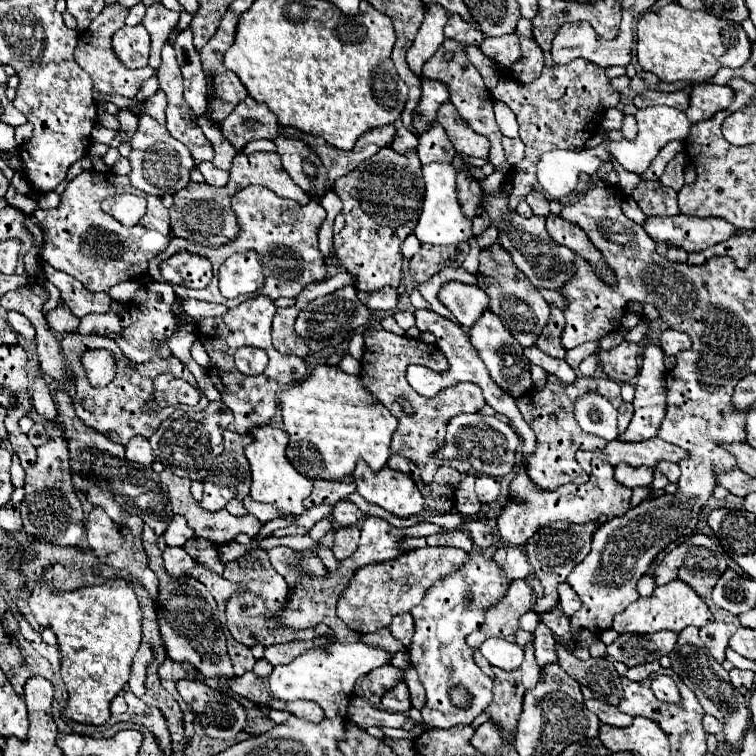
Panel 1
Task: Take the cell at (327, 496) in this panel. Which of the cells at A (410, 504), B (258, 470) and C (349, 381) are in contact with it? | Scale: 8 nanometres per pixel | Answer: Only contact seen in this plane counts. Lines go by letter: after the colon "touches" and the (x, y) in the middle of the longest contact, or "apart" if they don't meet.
A: touches (354, 482)
B: touches (308, 496)
C: touches (331, 480)

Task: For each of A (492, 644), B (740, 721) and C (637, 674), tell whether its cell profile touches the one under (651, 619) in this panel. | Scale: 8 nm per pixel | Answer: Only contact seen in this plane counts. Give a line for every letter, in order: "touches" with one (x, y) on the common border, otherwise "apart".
A: apart
B: touches (689, 625)
C: apart

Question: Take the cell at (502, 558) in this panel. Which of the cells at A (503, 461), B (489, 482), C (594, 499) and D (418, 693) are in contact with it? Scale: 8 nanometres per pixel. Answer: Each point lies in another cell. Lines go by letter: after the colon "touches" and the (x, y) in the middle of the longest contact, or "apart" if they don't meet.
A: apart
B: apart
C: touches (512, 546)
D: apart

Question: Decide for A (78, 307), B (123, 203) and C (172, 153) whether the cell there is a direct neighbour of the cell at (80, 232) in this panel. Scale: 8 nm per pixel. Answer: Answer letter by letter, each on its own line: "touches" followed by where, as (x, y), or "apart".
A: touches (75, 278)
B: touches (114, 217)
C: touches (141, 190)

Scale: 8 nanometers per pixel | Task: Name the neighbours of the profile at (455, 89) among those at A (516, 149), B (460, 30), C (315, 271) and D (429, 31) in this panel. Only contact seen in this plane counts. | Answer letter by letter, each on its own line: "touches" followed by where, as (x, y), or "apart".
A: touches (504, 153)
B: touches (455, 41)
C: apart
D: touches (430, 57)

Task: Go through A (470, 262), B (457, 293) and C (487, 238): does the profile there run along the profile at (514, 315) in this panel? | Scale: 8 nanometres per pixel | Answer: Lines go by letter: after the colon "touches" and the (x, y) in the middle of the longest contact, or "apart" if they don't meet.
A: touches (478, 261)
B: touches (484, 293)
C: touches (526, 276)

